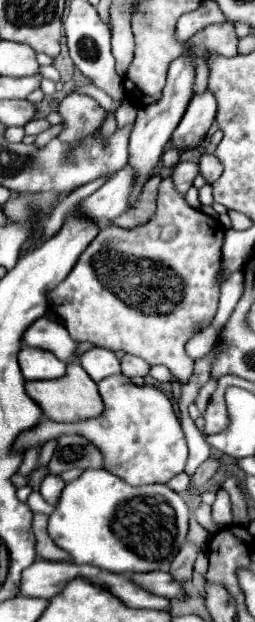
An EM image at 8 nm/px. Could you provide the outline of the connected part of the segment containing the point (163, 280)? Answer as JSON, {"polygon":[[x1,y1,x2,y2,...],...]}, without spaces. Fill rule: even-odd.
{"polygon":[[170,178,160,182,156,202,156,216,140,228,126,230,112,224,104,226,80,254,66,280,48,292,48,304,76,342,94,342,96,346,104,346,108,350,122,350,144,358,150,366,164,364,180,382,188,382,194,372,194,360,186,354,184,344,194,336,194,324,208,326,216,314,226,228,220,220,188,206,184,196,174,190]]}

